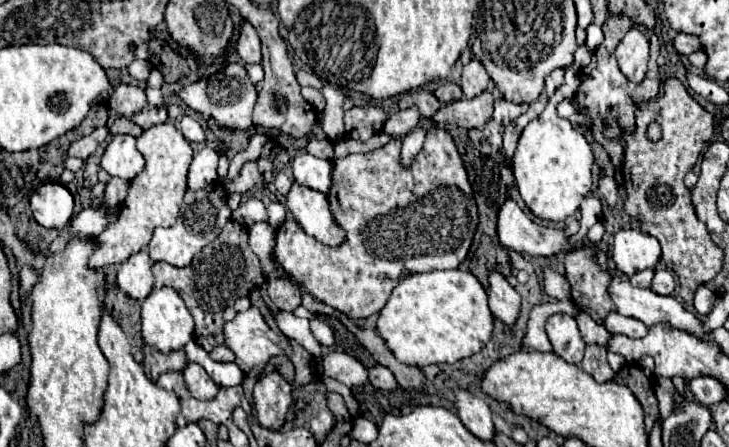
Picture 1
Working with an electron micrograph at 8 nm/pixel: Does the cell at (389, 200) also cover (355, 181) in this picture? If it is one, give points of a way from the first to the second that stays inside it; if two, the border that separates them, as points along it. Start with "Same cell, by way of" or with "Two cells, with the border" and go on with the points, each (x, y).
Same cell, by way of (372, 192)

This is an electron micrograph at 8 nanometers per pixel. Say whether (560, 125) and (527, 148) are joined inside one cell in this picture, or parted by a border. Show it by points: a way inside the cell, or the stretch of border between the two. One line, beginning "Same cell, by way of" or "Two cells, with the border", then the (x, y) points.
Same cell, by way of (566, 132), (537, 150)

